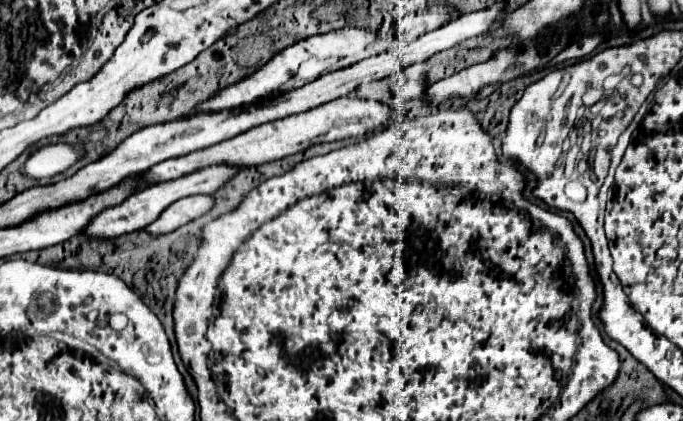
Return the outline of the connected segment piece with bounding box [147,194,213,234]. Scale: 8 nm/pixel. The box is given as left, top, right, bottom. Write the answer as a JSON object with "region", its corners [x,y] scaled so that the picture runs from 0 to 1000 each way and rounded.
{"region":[[[286,461],[286,466],[274,466],[265,470],[259,480],[253,480],[245,499],[236,504],[236,513],[215,537],[215,546],[221,556],[245,556],[259,546],[262,537],[303,508],[312,494],[312,466],[297,466],[297,461]]]}

